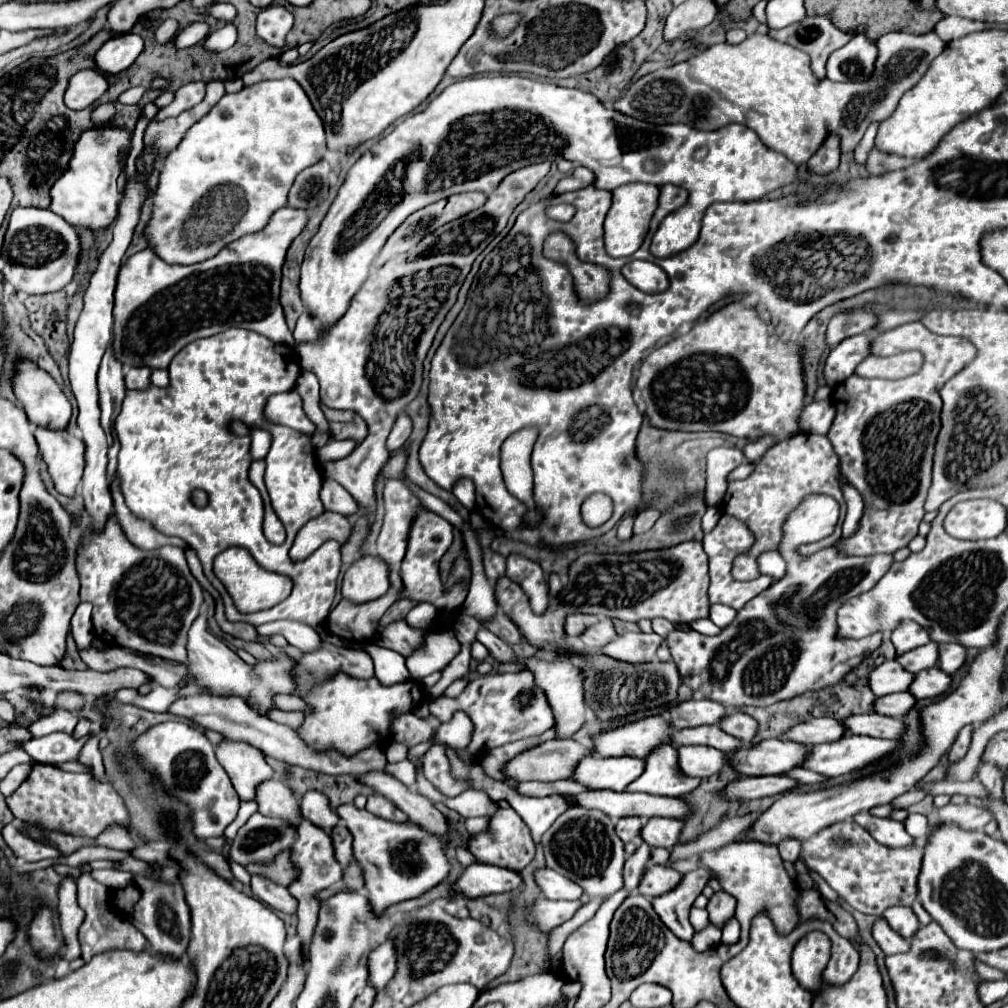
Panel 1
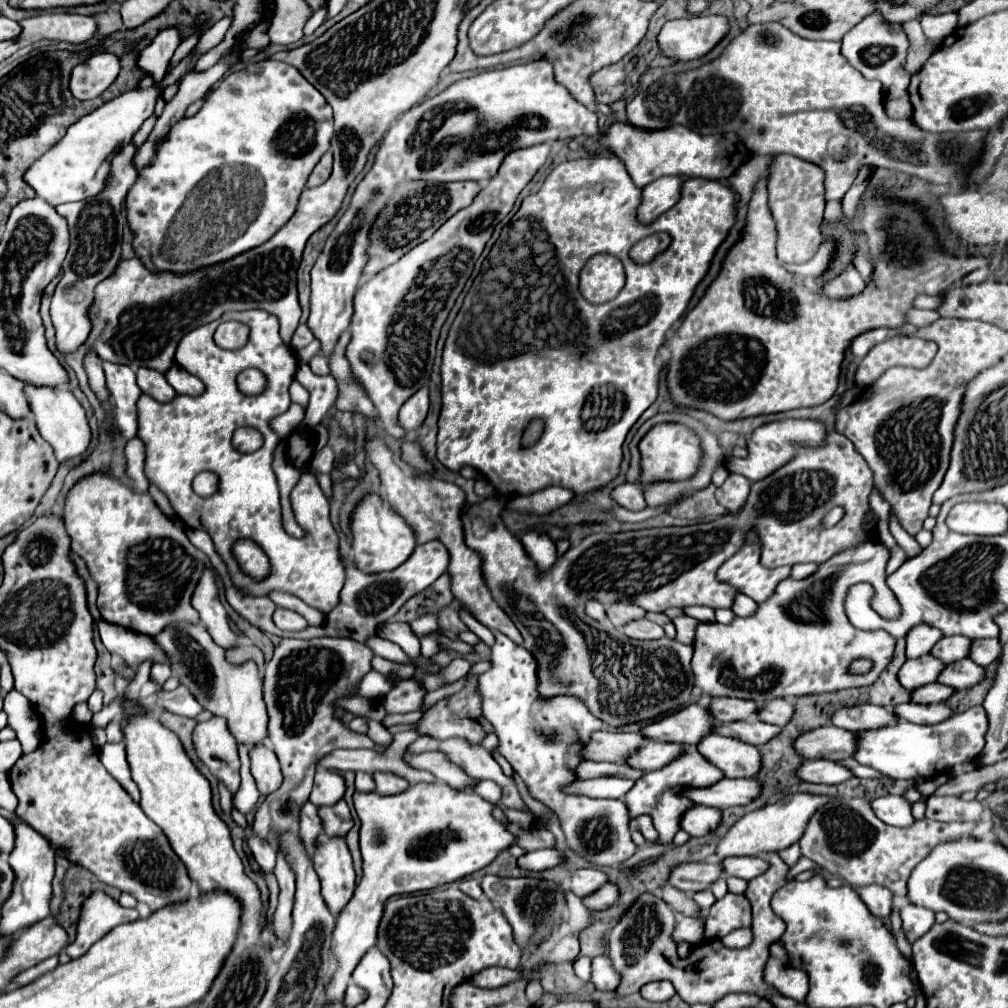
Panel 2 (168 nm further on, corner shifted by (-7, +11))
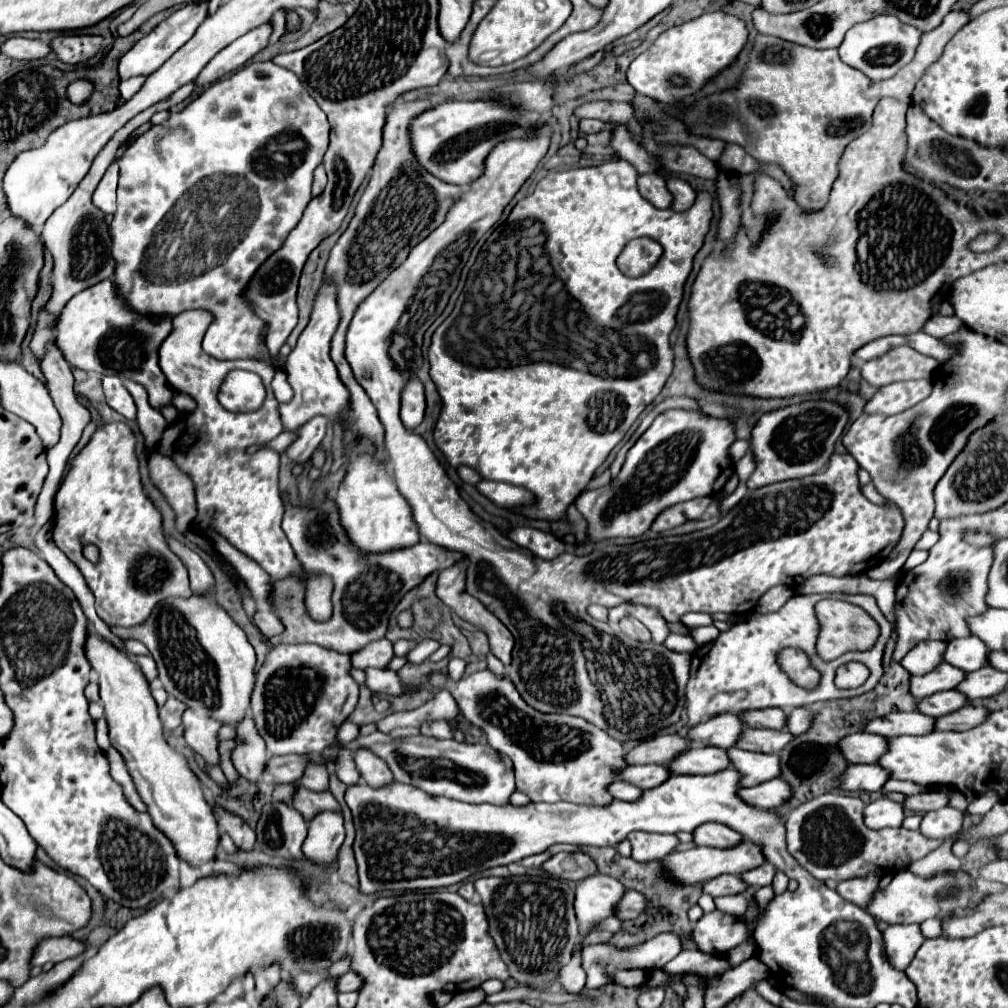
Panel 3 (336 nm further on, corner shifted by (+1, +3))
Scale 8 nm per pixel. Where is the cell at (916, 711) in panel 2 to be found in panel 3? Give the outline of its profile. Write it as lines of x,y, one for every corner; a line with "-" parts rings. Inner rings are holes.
964,706
960,710
954,710
946,716
936,718
934,722
934,730
968,730
974,728
980,720
984,720
988,712
984,708
972,708
972,706

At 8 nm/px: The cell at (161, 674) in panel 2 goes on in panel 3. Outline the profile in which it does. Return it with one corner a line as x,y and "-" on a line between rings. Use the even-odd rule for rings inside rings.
138,656
136,660
138,660
138,666
142,668
142,672
144,672
146,680
148,680
148,682
152,682
152,680
158,676
158,670
156,670
156,664
154,664
152,656

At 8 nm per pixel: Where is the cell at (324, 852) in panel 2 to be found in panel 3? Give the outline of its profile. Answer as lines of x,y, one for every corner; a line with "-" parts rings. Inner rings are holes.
322,812
310,822
308,836
302,844
302,852
314,864
328,868
336,862
342,842
344,842
342,814

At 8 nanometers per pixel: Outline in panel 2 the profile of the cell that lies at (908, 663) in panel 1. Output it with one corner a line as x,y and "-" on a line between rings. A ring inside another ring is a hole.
944,636
934,648
932,648
932,656
944,660
946,664
952,664
956,660
968,658
970,654
970,644
972,640
966,636

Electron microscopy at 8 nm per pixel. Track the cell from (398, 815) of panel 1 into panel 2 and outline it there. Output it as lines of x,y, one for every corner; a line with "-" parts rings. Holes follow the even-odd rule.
376,772
374,782
376,782
376,792
380,792
380,794
400,794
410,786
408,780
404,780
402,776
396,776
392,772

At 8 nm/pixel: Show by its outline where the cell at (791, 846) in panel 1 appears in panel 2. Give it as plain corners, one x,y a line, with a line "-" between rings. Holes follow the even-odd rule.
792,844
792,846
788,846
786,850
778,852
778,856
780,856
788,866
794,866
794,864
798,862
798,858
802,856
802,854
800,854
800,846
798,846
798,844

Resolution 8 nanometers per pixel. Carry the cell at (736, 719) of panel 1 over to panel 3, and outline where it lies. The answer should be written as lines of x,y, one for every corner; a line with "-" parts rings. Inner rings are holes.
794,708
786,712
786,730
798,736
800,732
808,730
808,724
812,720
812,712
808,708

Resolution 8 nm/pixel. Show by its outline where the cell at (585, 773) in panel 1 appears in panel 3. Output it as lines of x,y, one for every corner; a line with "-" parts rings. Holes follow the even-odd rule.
692,746
668,762
674,774
712,774
728,768
728,756
714,746

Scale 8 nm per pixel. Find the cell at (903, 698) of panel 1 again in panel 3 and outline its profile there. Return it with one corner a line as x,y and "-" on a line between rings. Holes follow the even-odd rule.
946,690
936,692
934,696
928,696
918,702
918,712
924,712
926,716
944,716
946,712
954,712
956,708
962,708
966,704
966,696
958,690

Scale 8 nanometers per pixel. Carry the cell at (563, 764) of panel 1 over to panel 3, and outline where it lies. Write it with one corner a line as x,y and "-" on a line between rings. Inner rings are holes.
680,734
654,736
654,738
640,742
634,748
630,748
624,754
624,760
630,766
634,766
634,764
666,764
668,760
672,760
672,756
682,752
686,746
688,746
688,740
682,738

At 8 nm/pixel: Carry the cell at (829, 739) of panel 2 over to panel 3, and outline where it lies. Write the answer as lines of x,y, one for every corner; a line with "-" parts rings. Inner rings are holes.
856,732
842,738
836,748
848,764
876,764
876,760
884,754
884,744
888,740
884,736

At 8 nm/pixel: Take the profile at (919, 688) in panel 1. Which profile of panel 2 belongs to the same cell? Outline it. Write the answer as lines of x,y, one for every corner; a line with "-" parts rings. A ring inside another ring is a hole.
966,658
966,660
958,660
954,664
948,664
944,668
944,672
938,676
938,682
952,686
956,690
966,690
966,688
972,688
978,682
982,682
984,674
986,674
984,666
978,666
976,662

